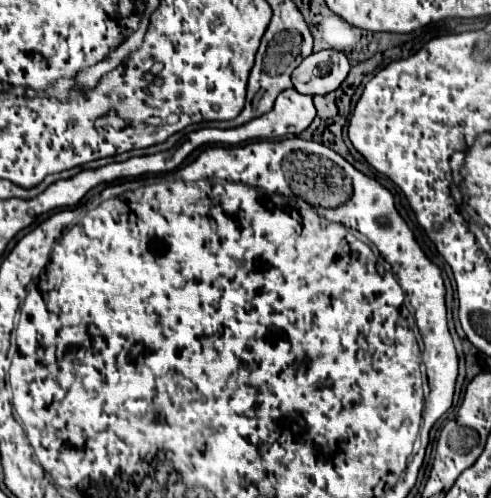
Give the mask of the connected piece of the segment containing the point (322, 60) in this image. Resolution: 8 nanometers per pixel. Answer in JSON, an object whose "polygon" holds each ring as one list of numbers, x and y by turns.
{"polygon":[[321,50,307,56,291,74,293,88,301,94,329,94,349,74,349,60,339,50]]}

